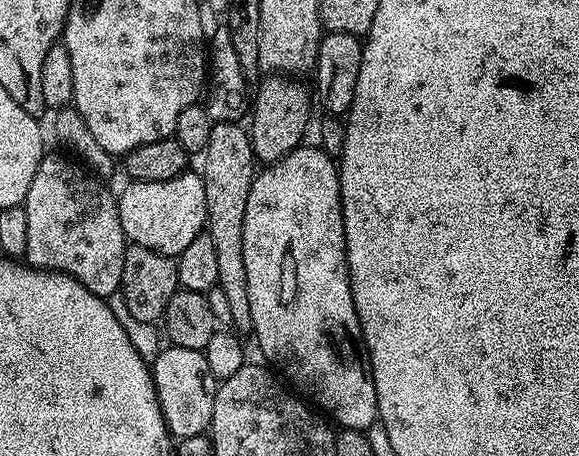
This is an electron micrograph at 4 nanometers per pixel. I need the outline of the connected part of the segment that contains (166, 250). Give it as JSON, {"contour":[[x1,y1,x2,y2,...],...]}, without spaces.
{"contour":[[186,170,175,178,167,178,163,182,126,183,126,188,117,196,119,222,123,226,123,234,129,244,147,246,147,250,155,250,164,256,174,258,181,255,197,236,207,228,207,194,205,193,205,177]]}

